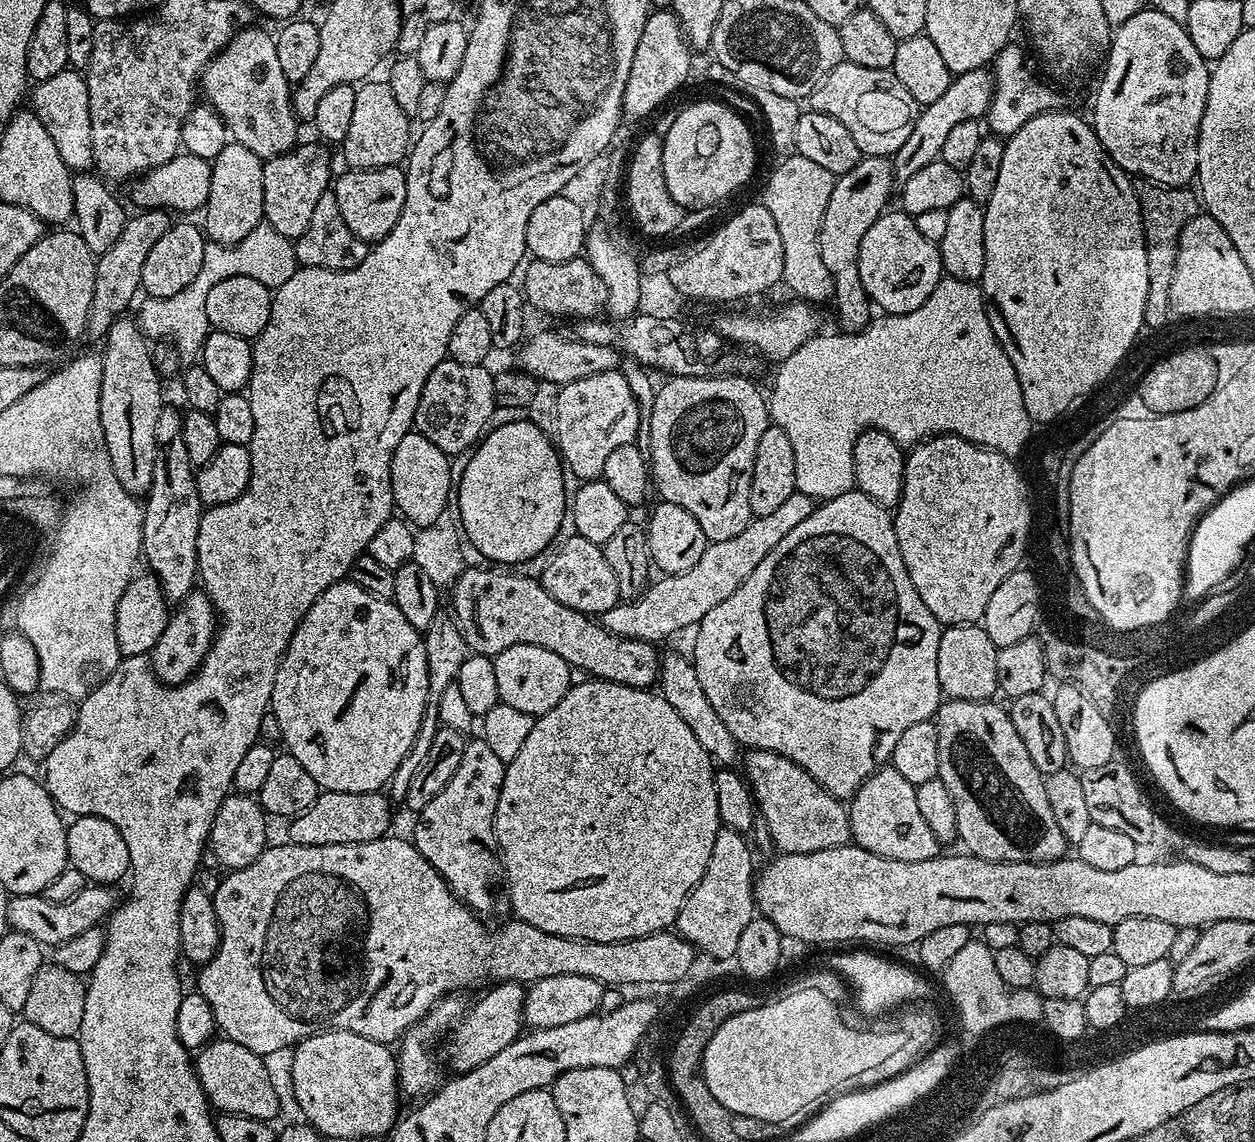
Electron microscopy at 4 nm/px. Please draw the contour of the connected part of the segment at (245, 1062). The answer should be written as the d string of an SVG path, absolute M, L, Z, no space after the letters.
M216 1038L199 1049L194 1063L200 1084L213 1109L221 1113L236 1112L239 1116L275 1121L275 1116L280 1112L280 1096L272 1085L272 1076L268 1073L267 1066L264 1065L267 1064L265 1057L246 1050L246 1046L233 1040Z

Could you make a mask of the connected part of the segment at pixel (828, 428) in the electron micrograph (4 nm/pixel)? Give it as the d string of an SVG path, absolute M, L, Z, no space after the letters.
M945 275L938 282L938 286L934 286L934 294L930 294L930 298L926 298L926 302L918 306L918 310L910 310L910 314L898 314L897 316L884 314L879 318L881 319L880 337L876 340L876 352L808 352L809 350L801 350L790 354L790 358L786 358L779 365L780 373L776 376L772 396L770 392L770 416L775 427L786 430L786 438L790 438L790 446L794 446L796 490L811 496L816 502L832 500L844 492L853 491L856 482L854 444L861 432L868 428L877 428L890 434L890 438L894 438L894 442L902 446L915 446L921 440L947 434L961 436L962 439L969 440L972 444L981 444L984 448L992 448L1004 456L1016 458L1016 455L1027 446L1028 439L1032 436L1034 421L1028 416L1026 402L1022 402L1022 386L1018 382L1018 374L992 329L983 291L973 281L955 280L953 276Z

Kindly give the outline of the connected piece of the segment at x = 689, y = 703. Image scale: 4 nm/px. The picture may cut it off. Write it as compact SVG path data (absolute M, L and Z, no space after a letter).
M664 652L660 660L660 679L658 681L660 694L678 711L682 720L686 722L690 730L694 731L698 742L714 760L717 760L723 767L737 769L744 762L742 746L734 738L725 722L718 716L718 712L710 705L706 698L706 692L698 681L698 674L695 664L684 653Z

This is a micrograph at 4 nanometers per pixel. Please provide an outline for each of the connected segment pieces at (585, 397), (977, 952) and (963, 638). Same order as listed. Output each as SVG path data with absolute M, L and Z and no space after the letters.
M623 371L603 372L602 374L590 374L590 378L578 378L578 382L570 382L563 385L558 394L558 428L554 435L554 443L558 449L559 455L562 457L563 463L566 465L567 471L577 476L577 481L587 482L603 477L604 467L606 466L606 458L618 446L626 446L633 443L637 439L636 431L642 428L642 412L640 416L640 404L636 401L636 396L632 393L632 384L623 376Z
M974 938L944 967L942 973L944 988L950 999L956 1003L959 1018L966 1018L972 1028L984 1028L1008 1017L1035 1017L1044 1014L1044 1000L1039 992L1031 988L1011 988L1002 982L994 966L994 952L983 939Z
M979 623L945 627L938 642L938 682L941 693L954 700L992 700L998 692L996 644Z

